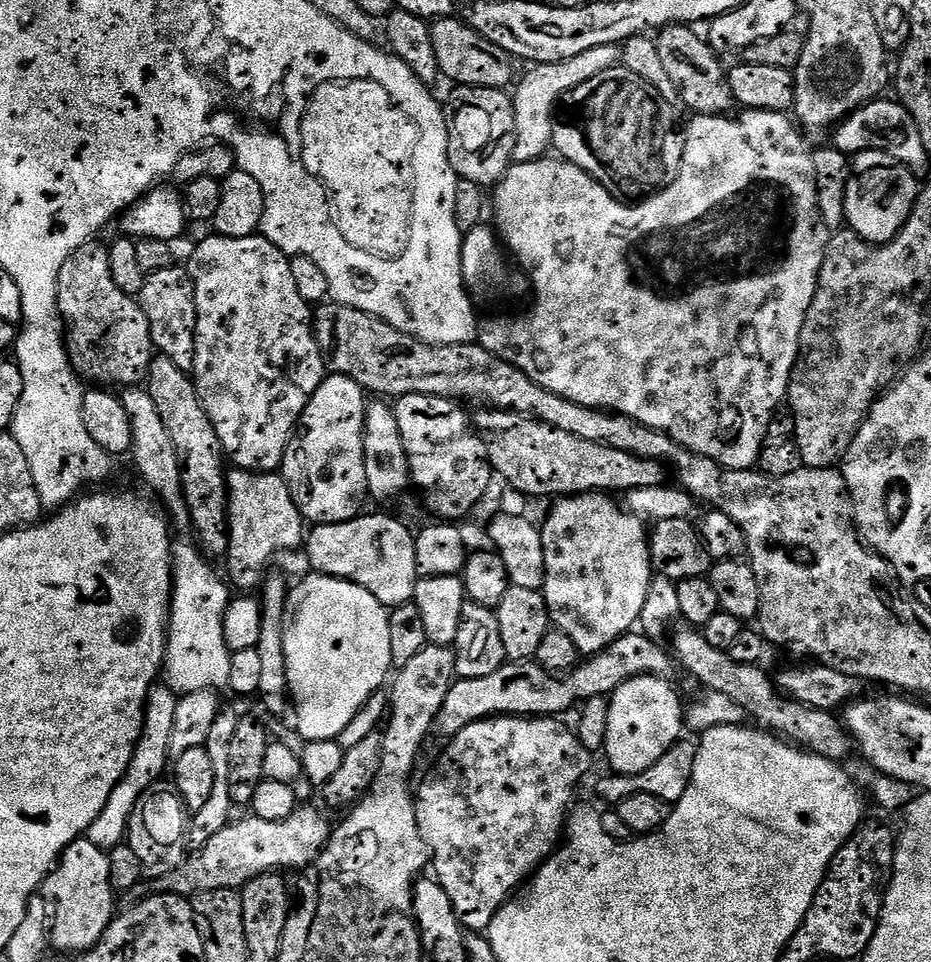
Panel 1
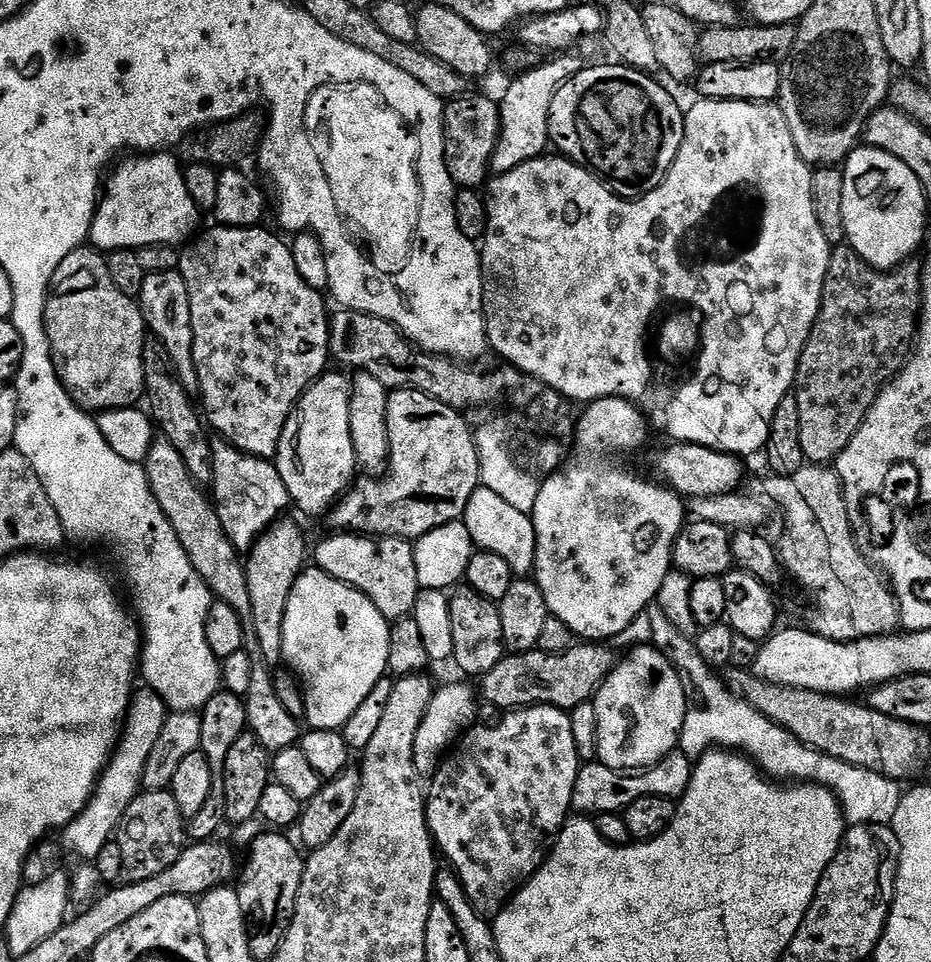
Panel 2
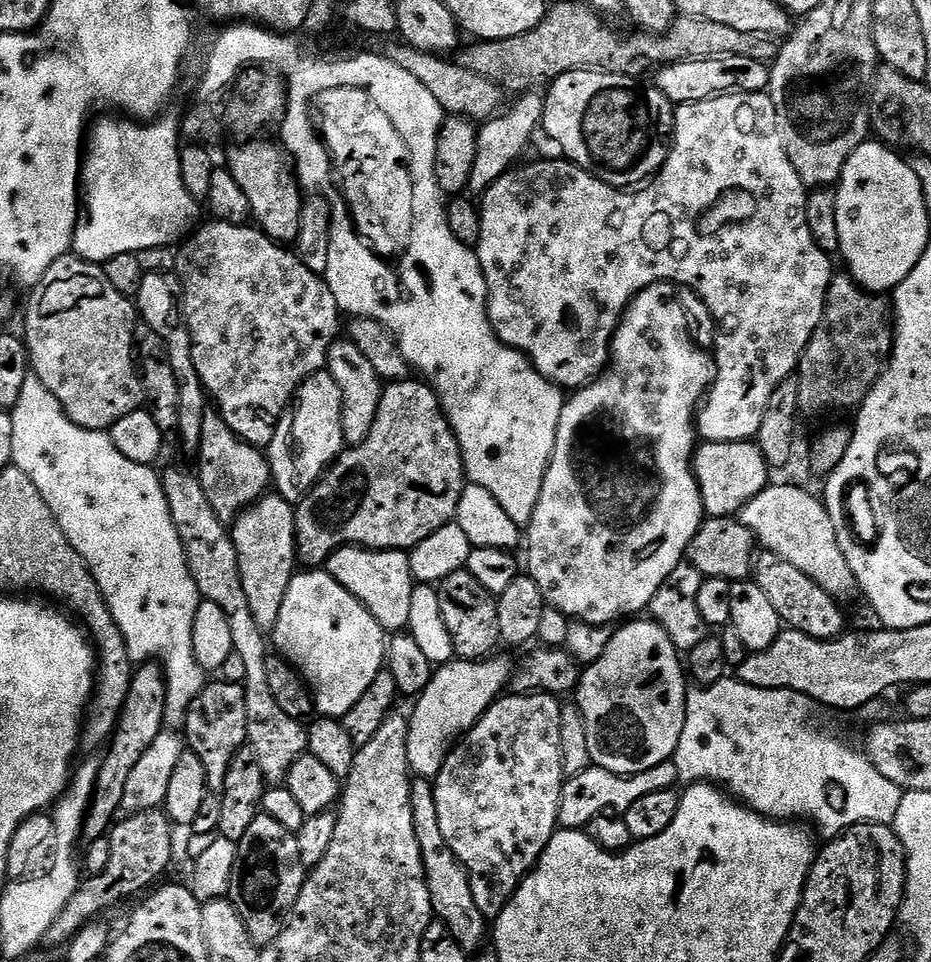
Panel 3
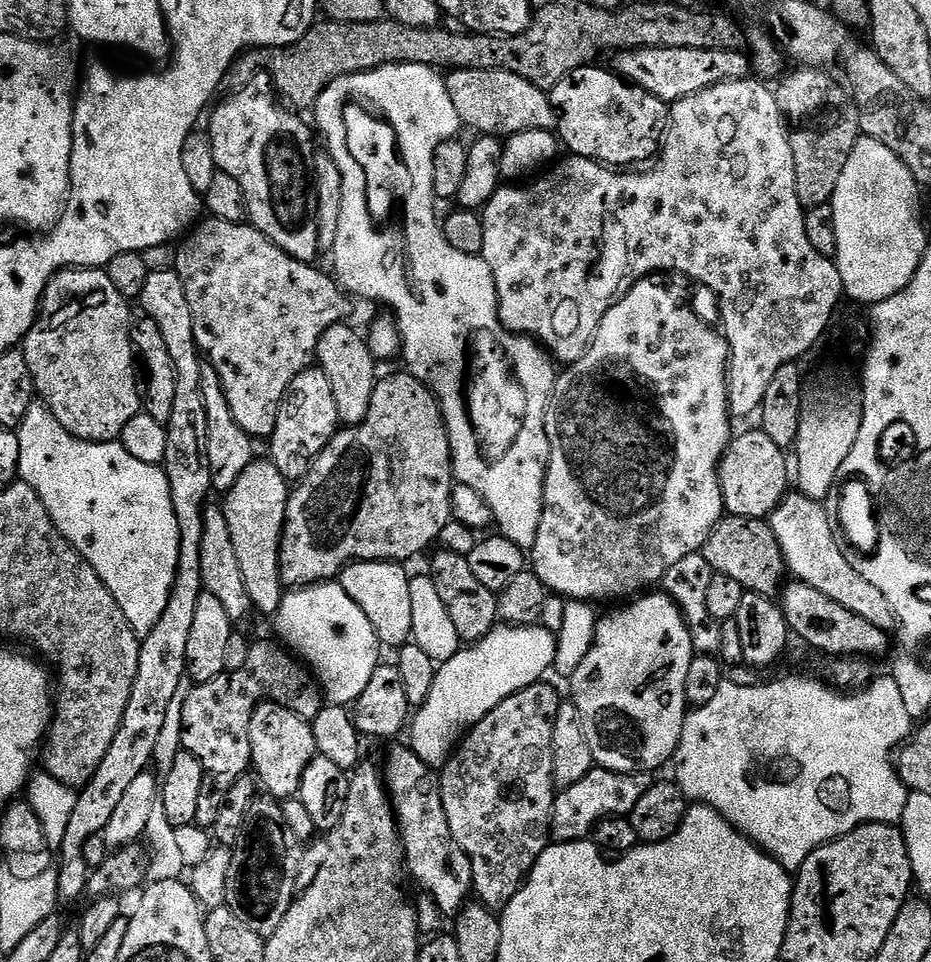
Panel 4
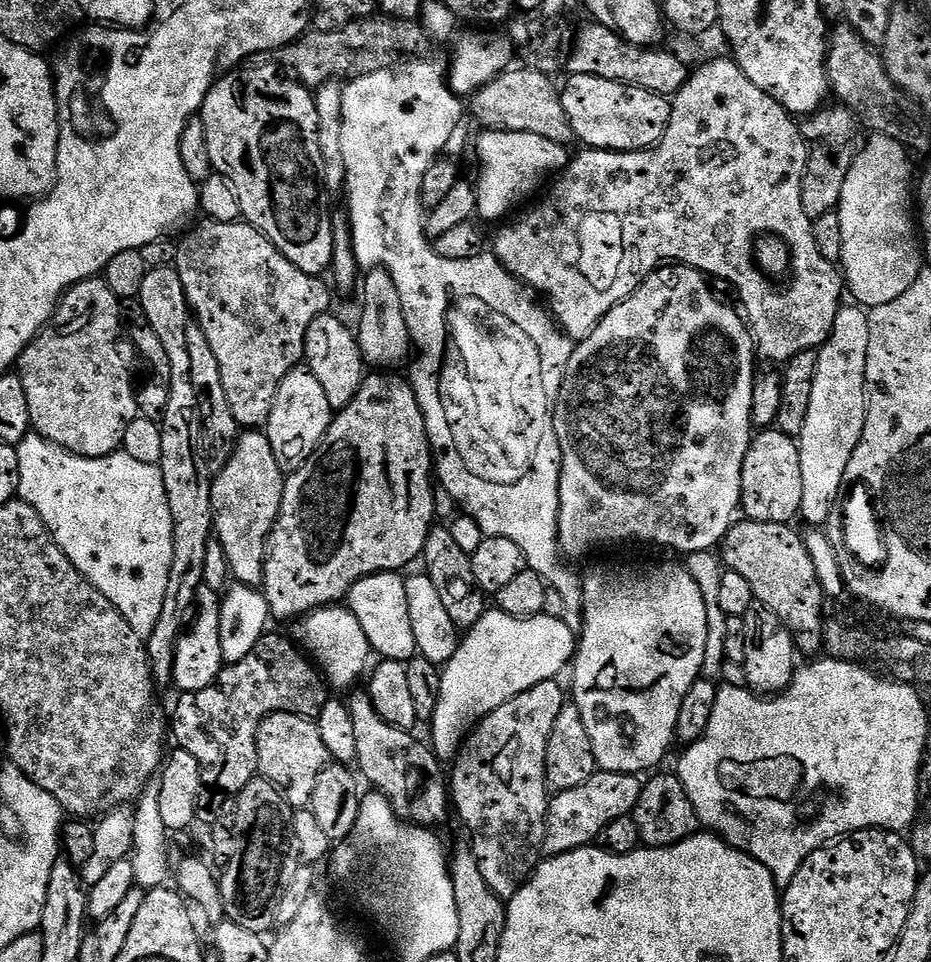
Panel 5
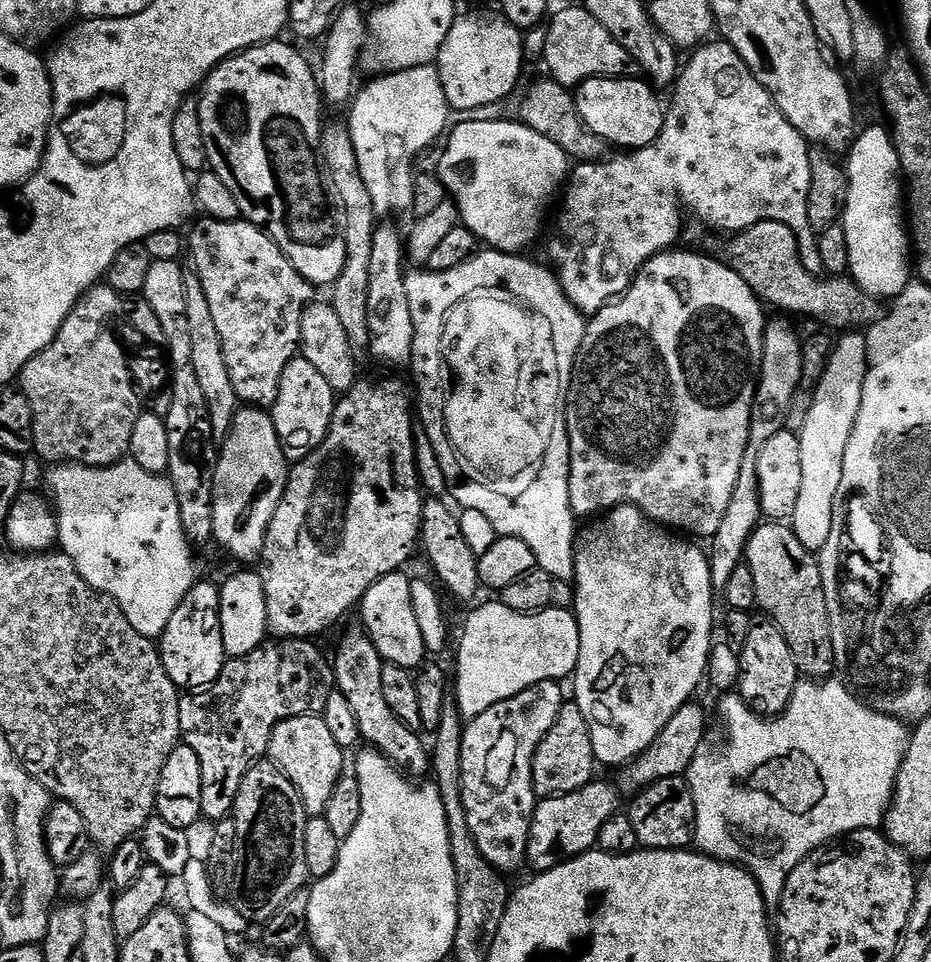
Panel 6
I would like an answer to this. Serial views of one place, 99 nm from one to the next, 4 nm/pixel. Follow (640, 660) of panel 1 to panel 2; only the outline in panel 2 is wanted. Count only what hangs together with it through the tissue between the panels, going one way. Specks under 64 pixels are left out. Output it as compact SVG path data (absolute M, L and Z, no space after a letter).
M576 642L565 652L513 652L487 672L479 681L478 692L488 704L499 710L530 708L534 704L549 704L571 710L589 703L605 678L616 669L618 656L604 642Z

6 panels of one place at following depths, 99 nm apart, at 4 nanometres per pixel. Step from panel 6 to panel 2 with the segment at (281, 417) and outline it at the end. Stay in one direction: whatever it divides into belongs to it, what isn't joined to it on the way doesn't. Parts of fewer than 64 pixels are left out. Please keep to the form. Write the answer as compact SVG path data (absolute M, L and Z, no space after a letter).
M325 371L292 408L278 442L275 465L286 482L289 501L308 516L323 517L357 479L358 465L350 438L352 385L343 371Z

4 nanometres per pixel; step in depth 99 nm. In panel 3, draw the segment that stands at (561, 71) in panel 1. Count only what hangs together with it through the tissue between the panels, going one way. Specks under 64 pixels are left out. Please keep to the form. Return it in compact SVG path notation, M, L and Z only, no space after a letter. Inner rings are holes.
M529 90L519 97L512 109L501 111L490 120L483 121L478 128L478 154L474 158L474 170L470 170L468 188L483 194L490 185L498 182L502 174L512 171L528 148L528 139L542 124L542 96L539 91ZM509 111L509 112L508 112ZM517 159L517 160L516 160ZM516 160L516 161L515 161Z

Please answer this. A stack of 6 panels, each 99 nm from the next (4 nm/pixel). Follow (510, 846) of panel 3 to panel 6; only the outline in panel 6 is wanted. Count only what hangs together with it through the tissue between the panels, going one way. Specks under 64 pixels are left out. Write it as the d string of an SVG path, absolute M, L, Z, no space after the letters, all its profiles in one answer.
M547 680L522 690L522 694L514 694L514 698L506 698L490 706L490 710L467 721L462 738L462 806L466 806L466 822L470 822L470 834L474 834L478 850L482 850L482 858L486 858L486 862L490 862L498 873L509 874L527 865L530 826L538 803L532 781L534 754L542 738L546 738L554 722L558 722L558 714L564 709L565 703L566 693L560 689L559 683Z

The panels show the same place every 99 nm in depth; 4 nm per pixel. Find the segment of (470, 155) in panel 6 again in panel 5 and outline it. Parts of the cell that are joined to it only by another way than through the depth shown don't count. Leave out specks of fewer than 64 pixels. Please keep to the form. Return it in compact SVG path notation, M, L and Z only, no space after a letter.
M484 130L479 134L481 136L476 140L476 156L480 159L480 173L474 177L479 219L503 221L521 207L519 204L527 196L532 196L539 190L544 179L547 181L568 166L569 149L558 142L550 142L550 138L542 138L538 134L491 130Z

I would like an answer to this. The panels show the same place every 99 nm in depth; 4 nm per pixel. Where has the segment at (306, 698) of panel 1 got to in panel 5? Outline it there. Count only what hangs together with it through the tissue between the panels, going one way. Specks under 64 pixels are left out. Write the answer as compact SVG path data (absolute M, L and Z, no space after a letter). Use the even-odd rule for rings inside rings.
M329 606L315 609L299 621L300 640L303 651L314 661L325 681L333 689L351 689L360 675L365 675L369 667L370 649L366 634L362 634L362 626L358 626L358 618L344 606ZM301 623L301 624L300 624ZM304 643L304 644L303 644ZM368 664L368 665L367 665ZM364 667L365 672L364 672ZM364 672L364 673L363 673ZM336 687L336 688L335 688Z

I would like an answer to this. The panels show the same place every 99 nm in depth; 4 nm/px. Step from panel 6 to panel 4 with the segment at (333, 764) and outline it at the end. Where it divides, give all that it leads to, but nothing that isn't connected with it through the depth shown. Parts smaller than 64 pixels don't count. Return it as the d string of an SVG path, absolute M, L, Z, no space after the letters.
M259 704L250 718L250 754L251 771L267 795L281 802L299 797L302 774L318 754L311 723L277 704Z

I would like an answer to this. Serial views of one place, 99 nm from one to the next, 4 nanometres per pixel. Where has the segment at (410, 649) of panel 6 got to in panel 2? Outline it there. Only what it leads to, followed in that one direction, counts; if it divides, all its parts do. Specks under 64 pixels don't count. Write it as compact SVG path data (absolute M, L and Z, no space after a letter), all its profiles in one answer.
M328 534L316 548L315 567L321 568L338 582L357 588L390 622L411 617L416 610L412 597L414 544L398 536L362 536L359 534Z

